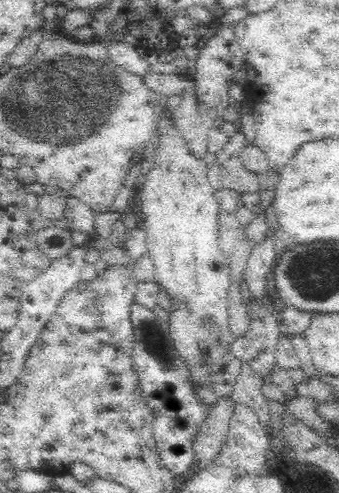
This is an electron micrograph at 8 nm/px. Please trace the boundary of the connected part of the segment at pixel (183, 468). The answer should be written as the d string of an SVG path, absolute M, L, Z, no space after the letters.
M139 301L131 308L135 358L142 388L154 411L153 437L161 462L176 476L196 467L197 434L209 415L209 405L195 393L190 365L174 344L169 323L154 315L151 307Z

